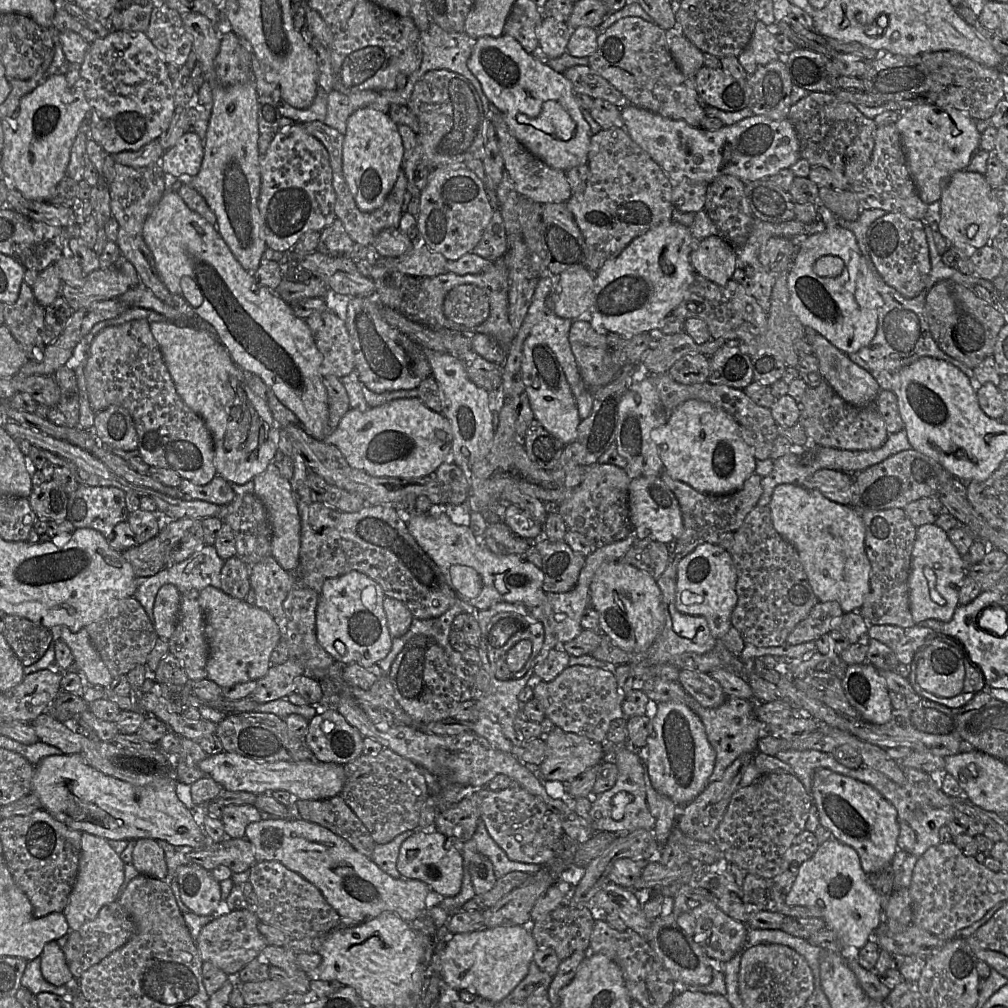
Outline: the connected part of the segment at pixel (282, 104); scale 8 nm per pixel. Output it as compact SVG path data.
M319 88L315 99L309 107L297 109L282 99L279 89L271 95L281 116L290 118L294 123L305 123L316 120L324 122L327 114L327 97L328 93Z

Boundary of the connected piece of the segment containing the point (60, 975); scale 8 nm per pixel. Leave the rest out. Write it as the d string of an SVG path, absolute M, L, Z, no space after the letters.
M56 941L48 942L40 955L43 978L54 986L71 985L74 991L74 976L70 972L63 949Z

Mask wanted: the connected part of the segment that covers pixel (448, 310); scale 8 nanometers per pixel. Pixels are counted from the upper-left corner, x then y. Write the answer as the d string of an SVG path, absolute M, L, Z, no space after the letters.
M461 284L447 293L443 312L454 323L475 327L489 317L490 300L482 288L473 284Z

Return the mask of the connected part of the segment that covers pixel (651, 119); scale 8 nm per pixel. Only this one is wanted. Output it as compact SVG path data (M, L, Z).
M632 104L621 109L621 117L632 140L649 154L674 185L682 181L710 184L721 175L735 176L746 184L788 169L800 159L799 141L787 118L771 120L753 115L713 131L692 127L684 120L666 118Z

